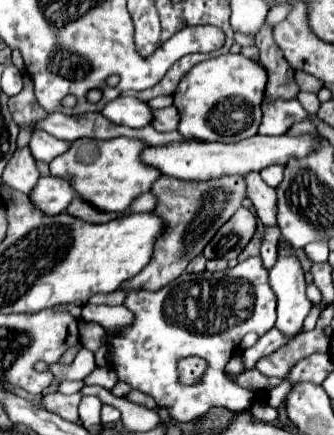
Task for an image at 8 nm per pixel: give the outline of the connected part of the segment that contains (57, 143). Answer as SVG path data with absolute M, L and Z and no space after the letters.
M33 130L31 140L29 140L29 148L31 148L31 154L35 160L51 162L55 156L63 154L69 148L69 142L59 140L43 130Z

